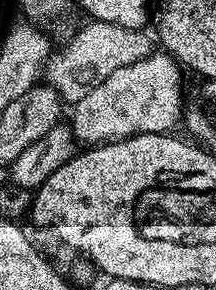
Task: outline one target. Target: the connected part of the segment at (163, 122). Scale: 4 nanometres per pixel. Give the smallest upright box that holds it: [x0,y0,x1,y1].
[69,52,183,146]

